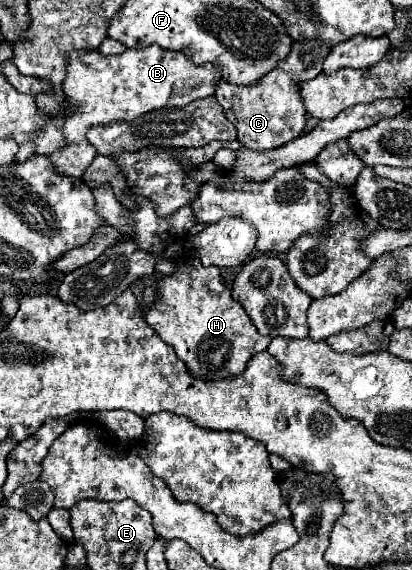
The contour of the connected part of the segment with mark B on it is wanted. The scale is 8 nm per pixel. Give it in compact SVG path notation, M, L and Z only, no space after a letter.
M148 46L142 50L126 50L122 54L114 54L114 56L102 56L98 50L90 50L90 52L70 52L68 60L66 60L66 80L62 82L64 94L70 98L70 114L64 116L64 136L68 142L66 148L50 154L48 158L54 162L54 166L58 168L60 174L64 176L72 176L72 178L80 178L84 174L84 170L90 166L90 162L96 156L94 146L88 144L86 140L86 130L94 124L110 124L116 118L126 118L126 120L134 120L150 110L158 110L162 106L186 106L192 100L198 98L206 98L210 94L216 92L218 82L222 80L222 74L218 72L218 68L214 68L214 64L204 64L204 66L196 66L188 56L184 56L182 52L174 52L174 50L162 50L160 46Z

